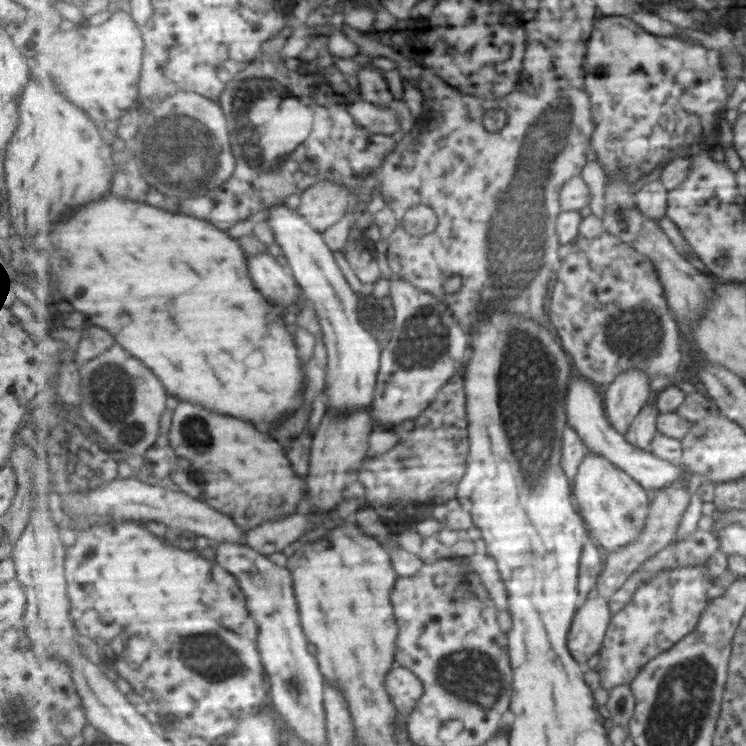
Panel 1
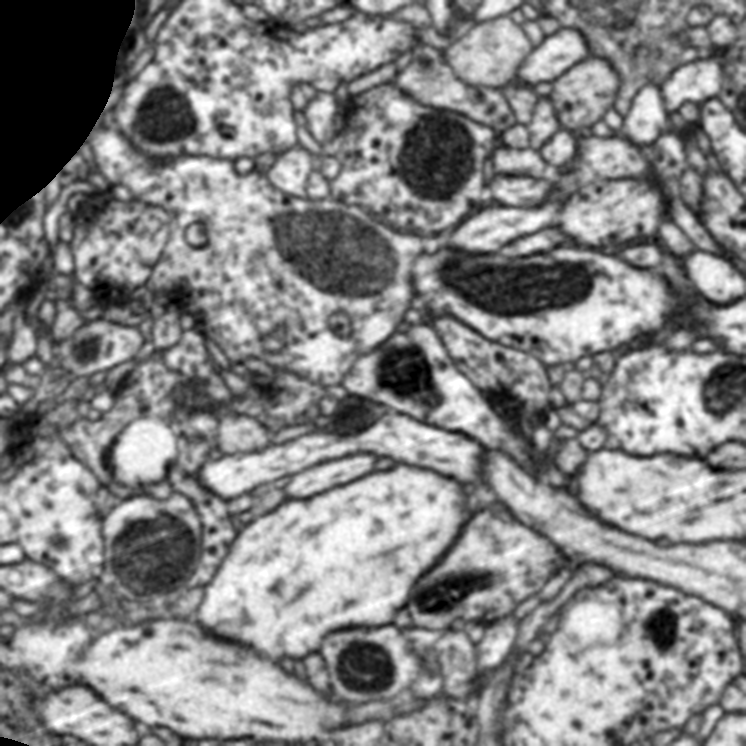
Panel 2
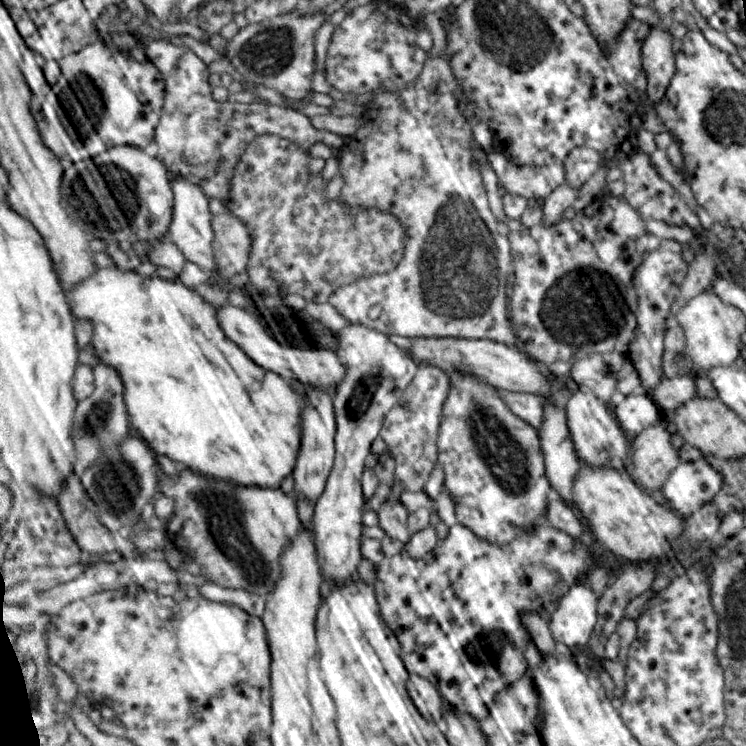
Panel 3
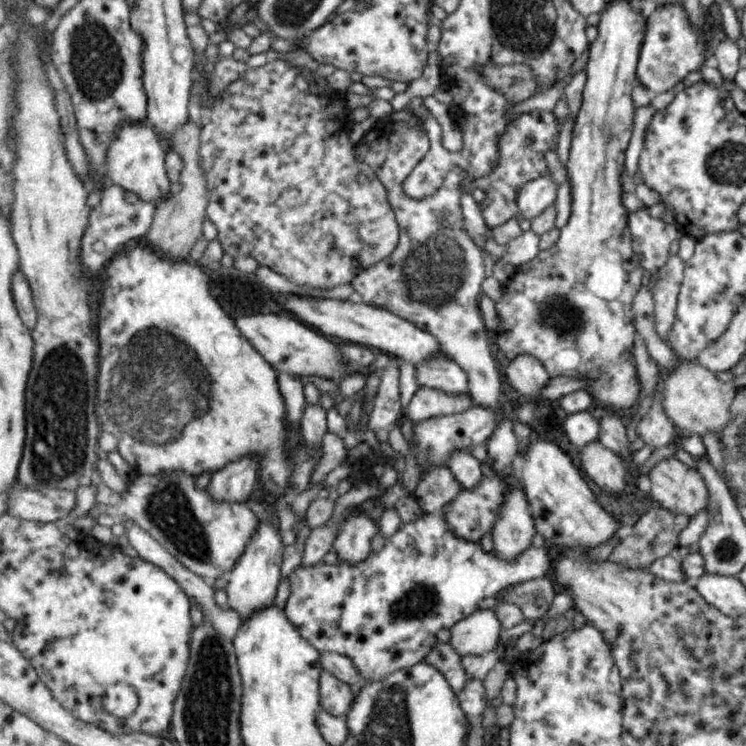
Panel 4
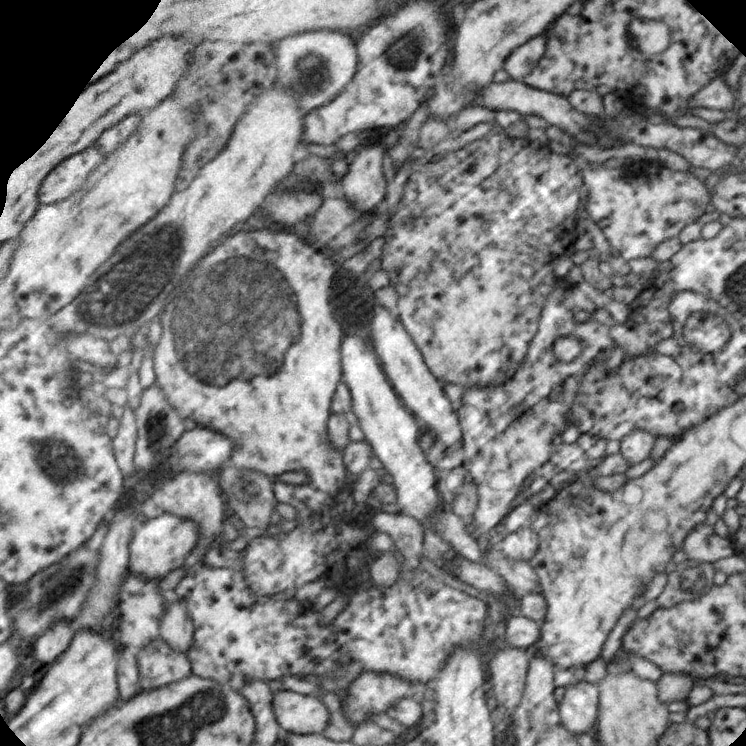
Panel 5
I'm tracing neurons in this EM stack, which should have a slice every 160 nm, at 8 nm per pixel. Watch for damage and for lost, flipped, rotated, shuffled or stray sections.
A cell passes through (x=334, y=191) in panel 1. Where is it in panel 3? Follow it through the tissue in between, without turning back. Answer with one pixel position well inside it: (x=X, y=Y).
(x=233, y=237)

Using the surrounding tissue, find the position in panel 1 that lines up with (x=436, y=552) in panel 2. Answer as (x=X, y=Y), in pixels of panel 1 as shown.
(x=246, y=428)

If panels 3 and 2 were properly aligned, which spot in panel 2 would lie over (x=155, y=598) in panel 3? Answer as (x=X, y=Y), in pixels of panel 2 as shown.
(x=540, y=663)

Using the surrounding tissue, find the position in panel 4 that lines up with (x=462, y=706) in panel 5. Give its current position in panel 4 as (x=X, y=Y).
(x=582, y=520)

